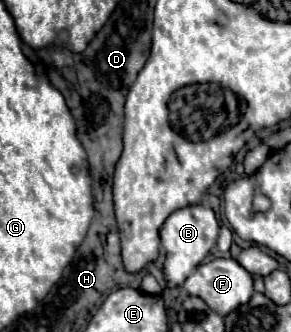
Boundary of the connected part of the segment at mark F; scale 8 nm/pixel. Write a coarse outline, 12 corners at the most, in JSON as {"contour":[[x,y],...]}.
{"contour":[[234,258],[198,264],[182,286],[220,316],[254,294]]}

